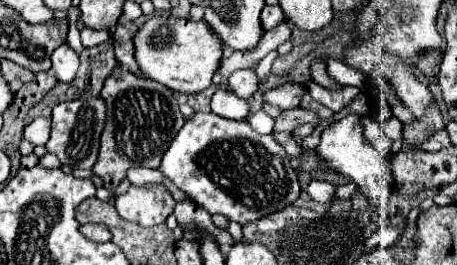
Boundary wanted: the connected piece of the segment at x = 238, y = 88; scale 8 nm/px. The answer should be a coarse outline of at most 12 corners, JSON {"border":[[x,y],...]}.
{"border":[[235,70],[227,86],[247,100],[257,92],[255,72]]}

